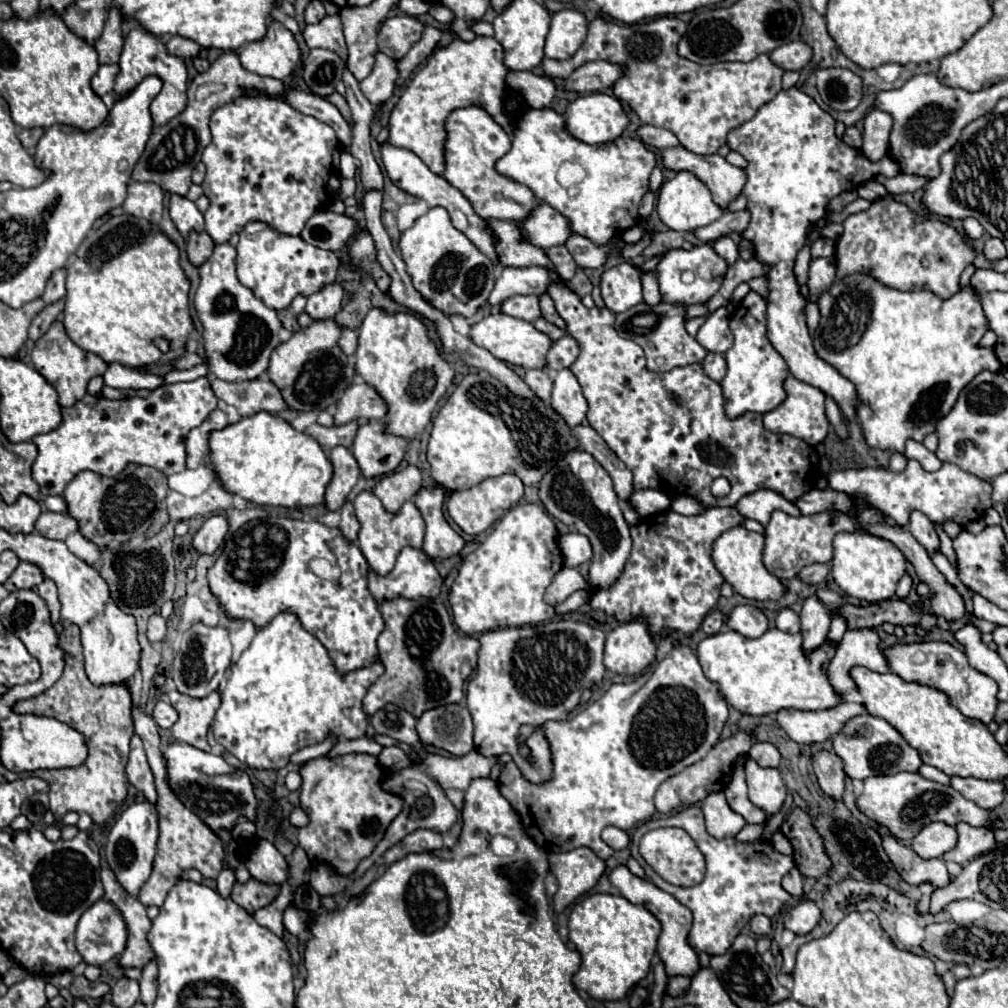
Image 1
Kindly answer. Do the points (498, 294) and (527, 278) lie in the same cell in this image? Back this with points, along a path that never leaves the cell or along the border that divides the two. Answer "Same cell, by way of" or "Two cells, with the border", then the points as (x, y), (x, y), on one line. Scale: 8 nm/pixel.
Same cell, by way of (517, 279)

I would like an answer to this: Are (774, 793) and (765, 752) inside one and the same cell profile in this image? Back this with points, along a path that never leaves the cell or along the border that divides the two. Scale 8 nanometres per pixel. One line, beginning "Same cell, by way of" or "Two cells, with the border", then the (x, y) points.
Two cells, with the border (747, 758), (754, 759), (759, 765), (761, 765), (761, 767), (778, 768)

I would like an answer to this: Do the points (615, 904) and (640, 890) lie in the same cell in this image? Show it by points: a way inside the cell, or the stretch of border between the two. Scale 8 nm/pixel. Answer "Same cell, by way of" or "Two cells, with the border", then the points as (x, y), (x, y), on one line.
Two cells, with the border (618, 893), (631, 903), (646, 907), (661, 923), (662, 931), (658, 940), (657, 955)

